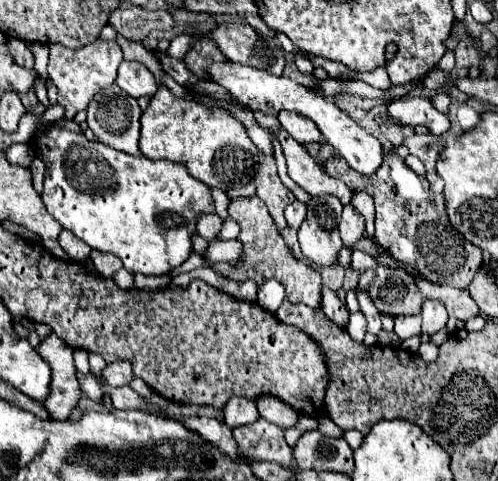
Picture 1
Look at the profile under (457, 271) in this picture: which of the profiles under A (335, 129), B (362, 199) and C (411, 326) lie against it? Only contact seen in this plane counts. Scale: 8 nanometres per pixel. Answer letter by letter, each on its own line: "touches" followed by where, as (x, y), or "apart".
A: touches (356, 170)
B: touches (375, 209)
C: apart

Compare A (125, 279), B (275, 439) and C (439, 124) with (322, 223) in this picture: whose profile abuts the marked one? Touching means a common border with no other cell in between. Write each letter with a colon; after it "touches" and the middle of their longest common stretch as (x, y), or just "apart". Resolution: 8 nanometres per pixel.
A: apart
B: apart
C: apart

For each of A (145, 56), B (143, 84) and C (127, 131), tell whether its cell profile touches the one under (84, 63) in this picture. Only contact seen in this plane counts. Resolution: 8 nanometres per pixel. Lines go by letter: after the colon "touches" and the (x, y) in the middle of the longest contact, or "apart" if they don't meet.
A: touches (120, 48)
B: touches (117, 70)
C: touches (98, 92)

